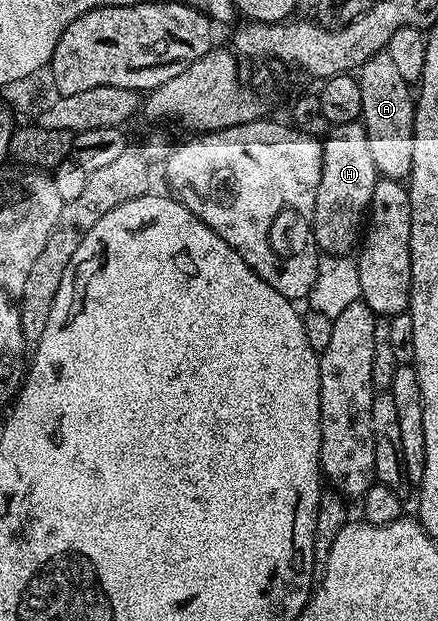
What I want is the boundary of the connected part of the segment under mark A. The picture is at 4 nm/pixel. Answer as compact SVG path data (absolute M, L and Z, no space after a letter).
M385 50L368 58L357 69L356 79L360 86L362 103L361 123L368 134L368 147L372 150L372 162L376 162L379 177L405 181L412 170L412 146L414 145L415 93L404 82L398 67Z

